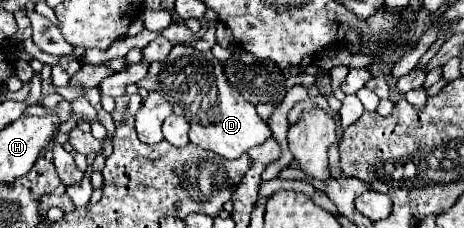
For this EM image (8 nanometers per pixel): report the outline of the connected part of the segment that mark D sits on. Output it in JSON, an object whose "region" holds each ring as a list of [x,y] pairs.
{"region":[[[174,45],[172,53],[164,61],[152,63],[148,75],[136,85],[166,95],[172,111],[186,117],[186,121],[190,123],[188,137],[192,143],[210,149],[220,157],[238,159],[250,147],[264,143],[272,135],[272,131],[256,113],[254,105],[250,105],[242,95],[238,95],[238,91],[234,91],[234,85],[230,85],[222,67],[224,63],[218,61],[212,51],[200,53],[192,45]]]}

